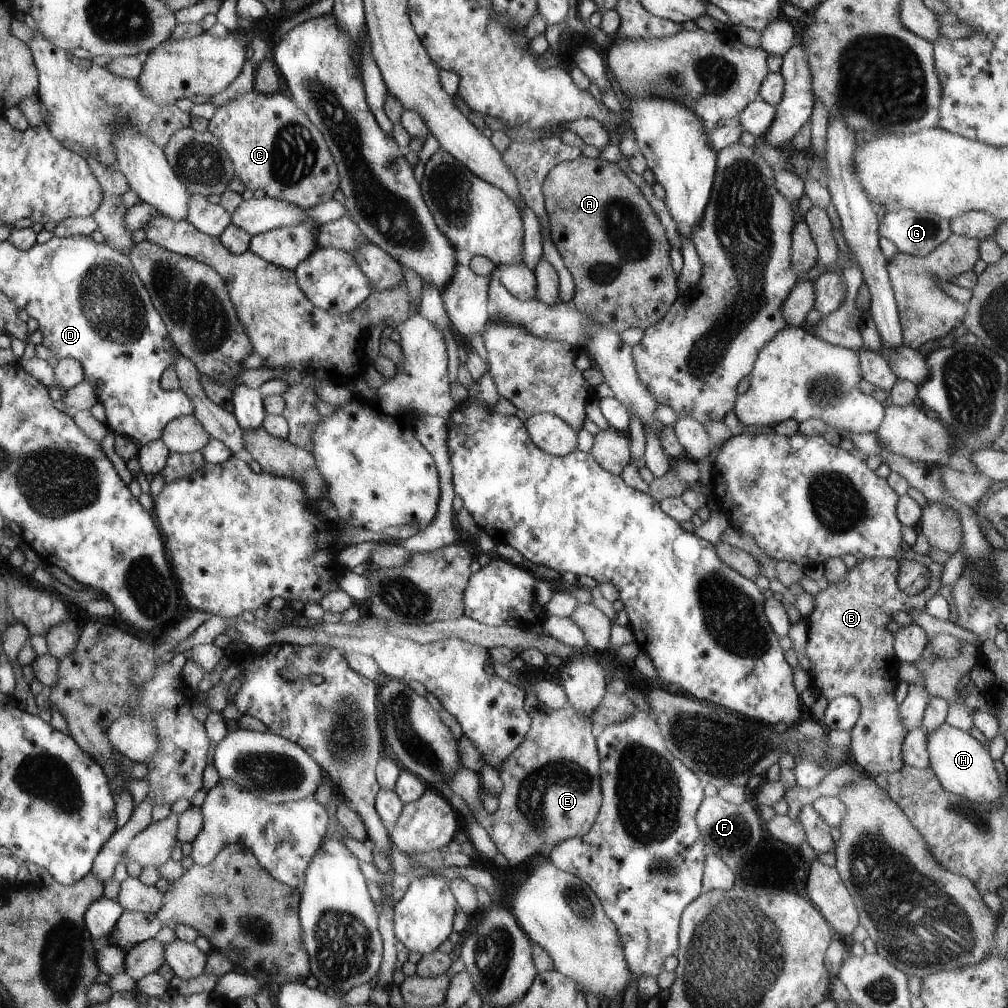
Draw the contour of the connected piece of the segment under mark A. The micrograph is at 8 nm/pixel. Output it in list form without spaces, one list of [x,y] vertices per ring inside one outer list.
[[[581,155],[575,160],[564,161],[554,166],[554,168],[548,172],[548,176],[546,176],[542,184],[542,192],[546,214],[548,214],[551,241],[556,246],[556,249],[558,249],[564,265],[566,265],[566,269],[568,269],[572,275],[574,284],[576,284],[572,305],[581,313],[588,314],[590,318],[598,320],[600,324],[604,324],[604,326],[608,326],[610,330],[616,330],[618,333],[622,333],[624,330],[628,330],[628,328],[642,328],[642,330],[646,330],[650,326],[654,326],[656,322],[660,322],[660,320],[666,316],[667,311],[670,310],[670,306],[673,306],[674,302],[678,299],[677,278],[671,266],[671,246],[668,238],[666,238],[665,227],[662,226],[662,222],[654,210],[652,210],[652,207],[648,204],[648,200],[643,196],[638,186],[629,180],[628,176],[618,168],[618,165],[602,160],[600,157],[592,159]]]

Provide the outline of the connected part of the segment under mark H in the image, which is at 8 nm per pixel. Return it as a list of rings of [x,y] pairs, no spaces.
[[[944,722],[940,728],[928,734],[928,754],[931,770],[944,790],[978,804],[1006,808],[1001,799],[1005,786],[995,769],[994,760],[988,750],[974,740],[968,731],[962,731]]]

